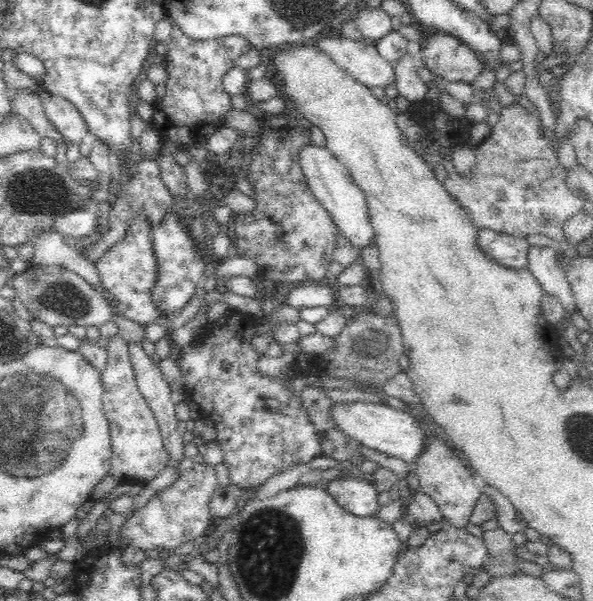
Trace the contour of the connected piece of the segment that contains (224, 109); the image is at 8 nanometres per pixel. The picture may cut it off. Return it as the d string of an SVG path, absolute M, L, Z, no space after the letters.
M172 26L170 37L165 40L164 45L167 48L164 62L164 68L167 71L168 79L166 82L167 91L165 95L160 97L153 104L152 127L160 136L167 137L173 145L187 149L194 143L201 143L204 137L217 131L222 127L225 114L233 108L231 106L231 95L224 91L222 85L222 77L235 67L235 61L241 55L245 55L252 49L250 43L239 35L225 35L225 37L215 37L205 41L195 41L191 37L187 37L185 33L178 28Z

